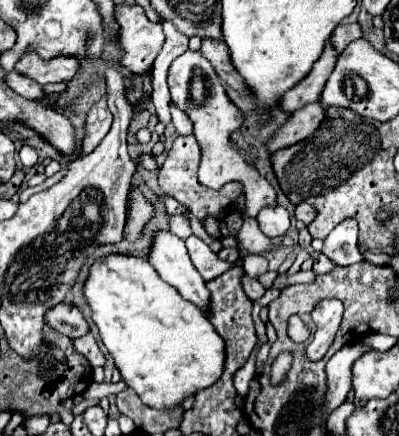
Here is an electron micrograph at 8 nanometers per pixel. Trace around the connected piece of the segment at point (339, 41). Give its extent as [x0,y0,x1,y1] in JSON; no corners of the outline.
[332,22,362,52]

